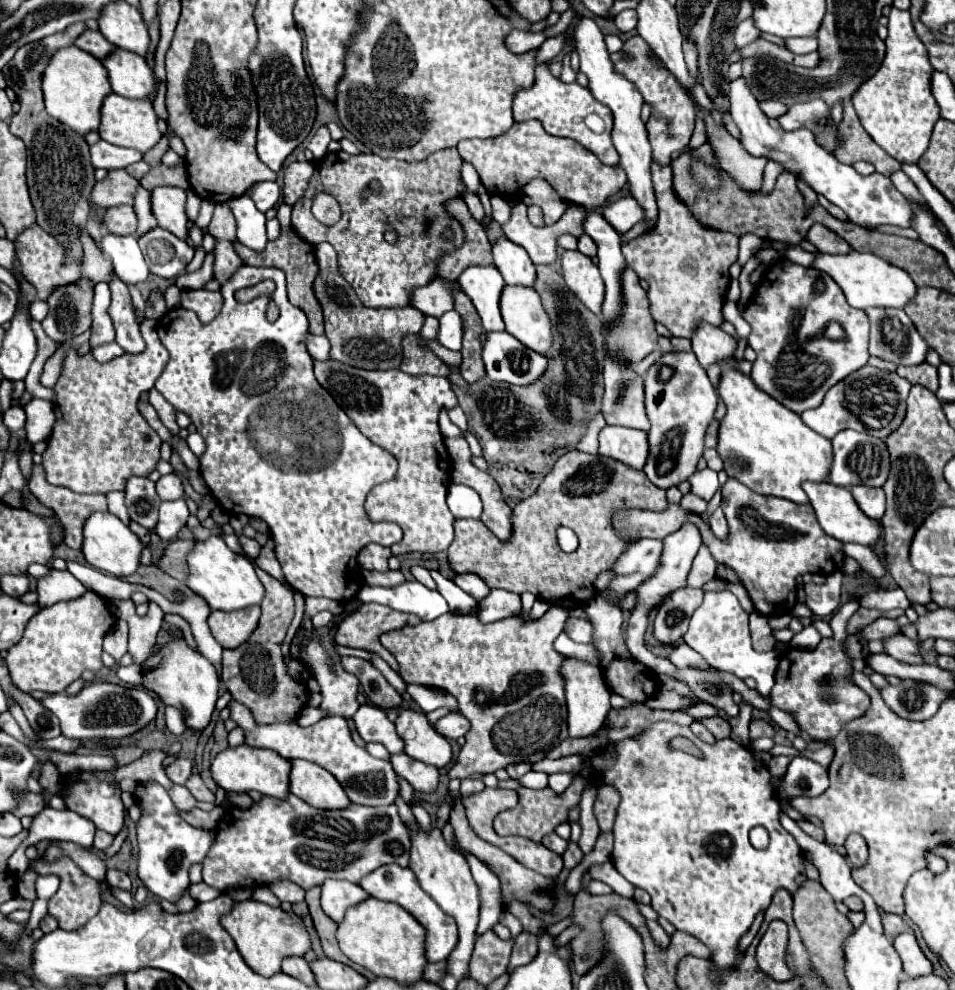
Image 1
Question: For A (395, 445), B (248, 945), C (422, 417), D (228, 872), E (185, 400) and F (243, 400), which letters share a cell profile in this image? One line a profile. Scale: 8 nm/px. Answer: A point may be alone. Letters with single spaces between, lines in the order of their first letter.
A C
B
D
E F

